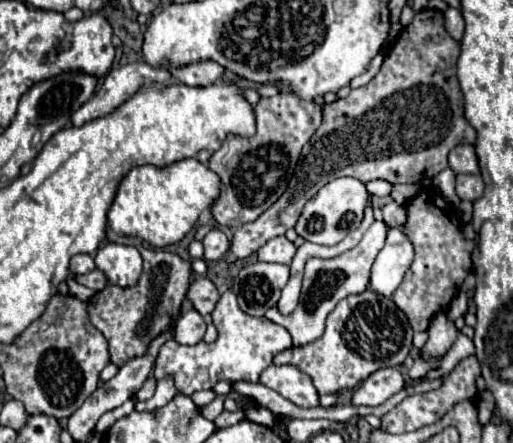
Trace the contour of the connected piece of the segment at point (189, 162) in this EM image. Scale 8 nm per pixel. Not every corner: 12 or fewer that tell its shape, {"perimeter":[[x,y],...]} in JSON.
{"perimeter":[[197,159],[135,167],[109,209],[117,235],[179,243],[219,199]]}

